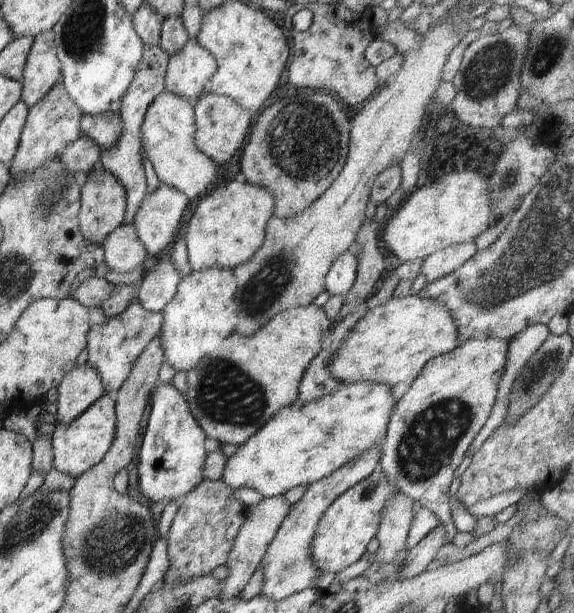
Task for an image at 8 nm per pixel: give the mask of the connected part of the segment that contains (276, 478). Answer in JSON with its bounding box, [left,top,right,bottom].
[222,382,398,498]

